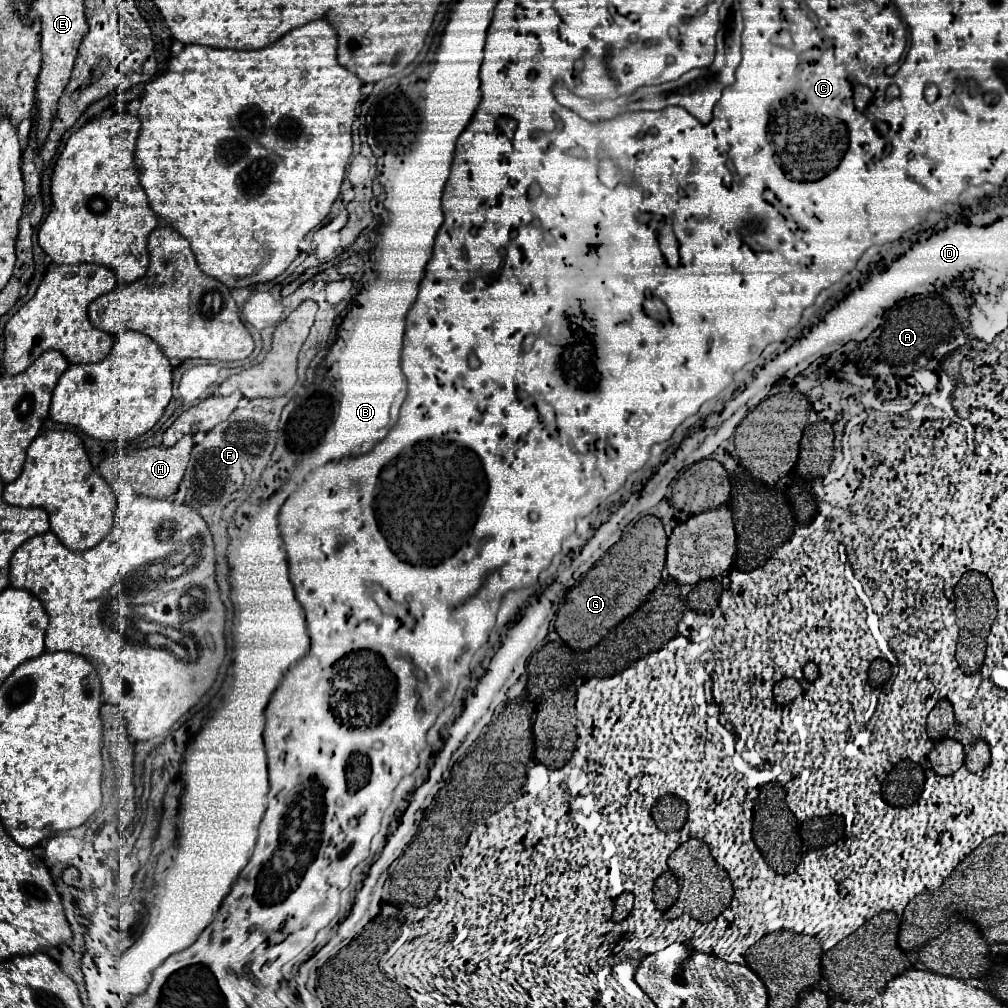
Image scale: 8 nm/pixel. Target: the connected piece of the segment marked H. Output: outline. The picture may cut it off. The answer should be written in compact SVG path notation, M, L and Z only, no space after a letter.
M184 435L176 445L172 447L150 447L132 451L127 455L116 454L107 457L99 465L99 472L112 487L113 493L120 501L120 491L132 488L138 495L150 495L150 497L170 497L178 491L178 485L182 481L184 469L188 465L188 457L192 451L192 435Z

